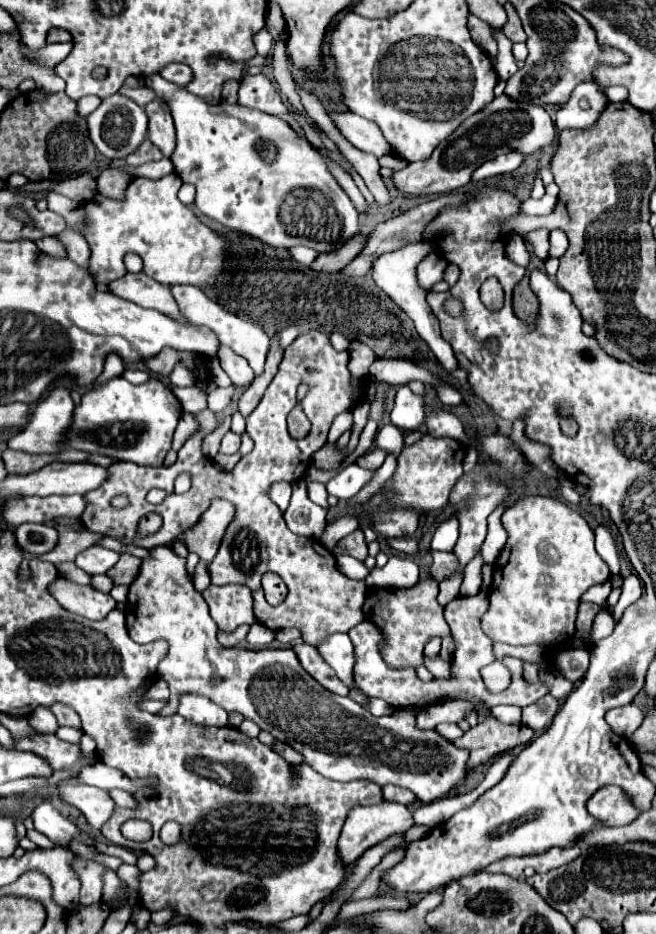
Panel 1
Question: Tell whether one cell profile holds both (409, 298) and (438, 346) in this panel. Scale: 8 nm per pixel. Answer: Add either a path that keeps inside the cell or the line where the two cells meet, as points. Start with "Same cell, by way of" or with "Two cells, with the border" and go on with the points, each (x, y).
Same cell, by way of (425, 322)

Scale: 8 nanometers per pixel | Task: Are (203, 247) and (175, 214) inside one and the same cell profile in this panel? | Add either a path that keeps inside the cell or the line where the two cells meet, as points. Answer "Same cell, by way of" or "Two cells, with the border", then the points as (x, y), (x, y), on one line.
Same cell, by way of (199, 248), (189, 244)

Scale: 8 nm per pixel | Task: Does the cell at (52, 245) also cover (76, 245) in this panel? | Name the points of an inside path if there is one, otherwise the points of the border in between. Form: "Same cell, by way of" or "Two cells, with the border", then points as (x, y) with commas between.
Two cells, with the border (58, 236), (58, 238), (66, 245), (68, 258)

